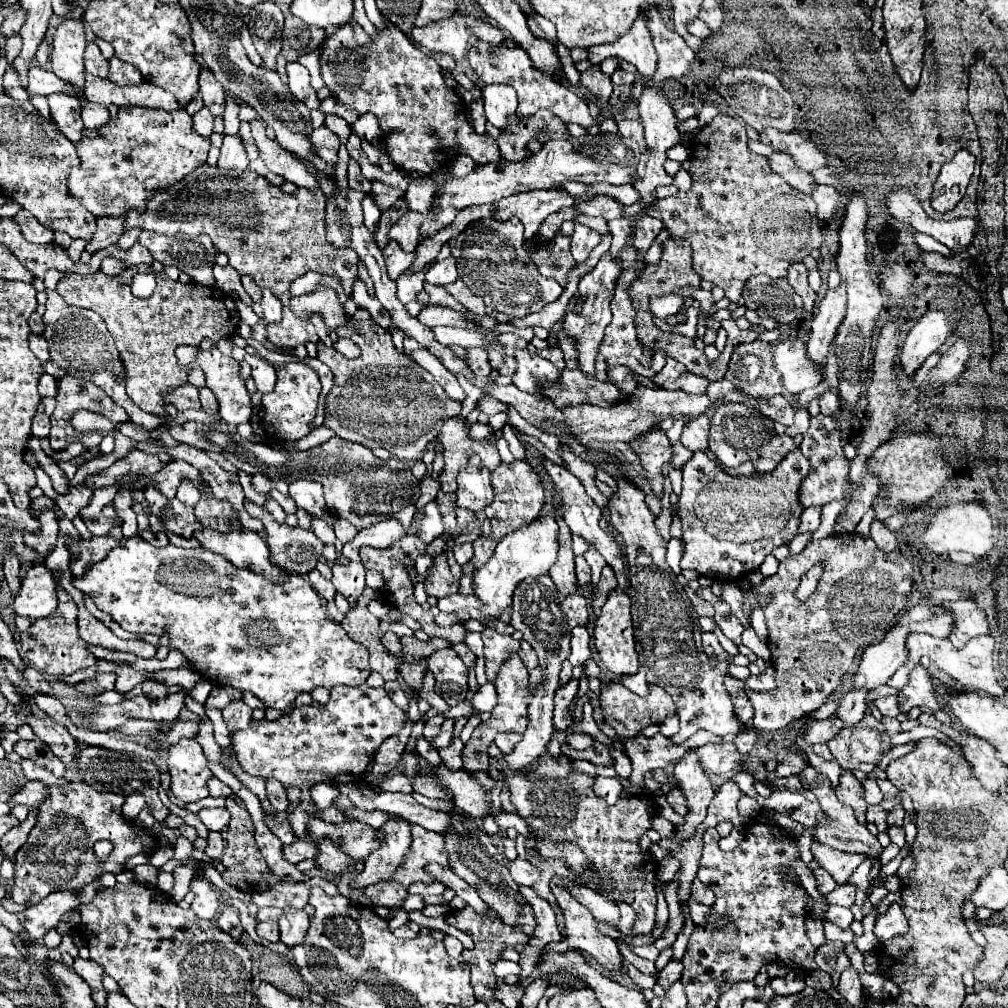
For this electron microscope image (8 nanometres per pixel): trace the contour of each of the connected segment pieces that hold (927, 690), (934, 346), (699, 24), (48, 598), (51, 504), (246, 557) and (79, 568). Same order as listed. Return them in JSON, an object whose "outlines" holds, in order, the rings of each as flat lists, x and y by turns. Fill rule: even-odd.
{"outlines":[[[920,663,914,667,914,671,910,671,908,685,904,687,902,695,904,697,898,697,898,705,902,713,908,713,912,707,918,707,918,705,928,707,932,713,942,709,932,693,932,679,928,677,928,671]],[[928,311,908,333,902,353,900,369,908,375,914,375,920,365,939,348,952,333,952,325,946,321,944,311]],[[700,19,688,21,688,23,686,23,686,29,688,29,688,33,692,33,692,35,696,35,696,37,700,37,700,39,704,39,704,37,712,35,712,31,710,31,710,29,706,27,706,23,704,23,704,21,700,21]],[[34,565,22,579,20,595,14,601,14,611,24,617,42,619,56,609,56,581,46,565]],[[43,495,33,500,32,504,29,507,30,513,35,517,38,517,45,509,50,508,54,509,56,502,47,496]],[[204,529,196,533,196,539,202,543,202,547,224,555,238,567,264,575,272,583,282,583,288,579,288,573,284,569,270,563,270,551,256,531,218,533,212,529]],[[108,534,99,537,93,536,90,541,80,541,80,543,74,543,74,541,70,539,70,541,66,543,66,547,68,547,70,553,76,553,76,555,78,555,78,557,76,557,76,563,70,565,70,571,72,571,74,575,76,575,76,573,80,575,80,573,86,569,86,565,104,559,119,542,120,539,112,539,112,537,108,537]]]}

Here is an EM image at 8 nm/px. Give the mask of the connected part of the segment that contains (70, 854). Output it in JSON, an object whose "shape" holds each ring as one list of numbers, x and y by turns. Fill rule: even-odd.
{"shape":[[82,781,48,787,46,801,38,807,38,821,28,835,28,841,16,853,16,883,12,899,16,903,36,905,54,891,78,889,104,873,118,875,124,871,124,861,134,855,150,855,158,849,158,837,148,829,122,819,122,805,126,797,118,793,98,793],[96,841,110,841,114,845,110,857,102,863,94,857,92,845]]}

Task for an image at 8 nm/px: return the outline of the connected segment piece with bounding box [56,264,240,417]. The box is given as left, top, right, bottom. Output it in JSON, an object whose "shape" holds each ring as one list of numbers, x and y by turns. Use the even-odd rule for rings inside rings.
{"shape":[[135,265,114,277,100,271,88,277,72,273,59,281,56,290,68,305,92,309,106,321,124,363,126,391,130,399,142,411,166,417,160,393,184,385,188,381,186,373,190,373,190,367,183,367,176,361,176,347,200,345,204,339,212,339,216,343,222,337,230,337,236,333,240,317,234,303,226,301,228,297,210,297,220,295,216,287,204,287,194,281,172,281,166,279,164,273,156,273,156,289,148,299,134,297,130,283,136,273,152,273,152,267],[166,373,178,373,178,377,166,377]]}

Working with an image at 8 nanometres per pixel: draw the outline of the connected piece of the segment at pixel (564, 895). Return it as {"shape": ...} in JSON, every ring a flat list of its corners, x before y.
{"shape":[[550,881,550,889,564,911,566,919,566,935,568,935,568,947,570,949,582,949,590,953,604,969,620,969,620,953,614,939,604,937,598,931,598,923,592,917,592,913,580,905,568,891,564,891,560,885]]}

